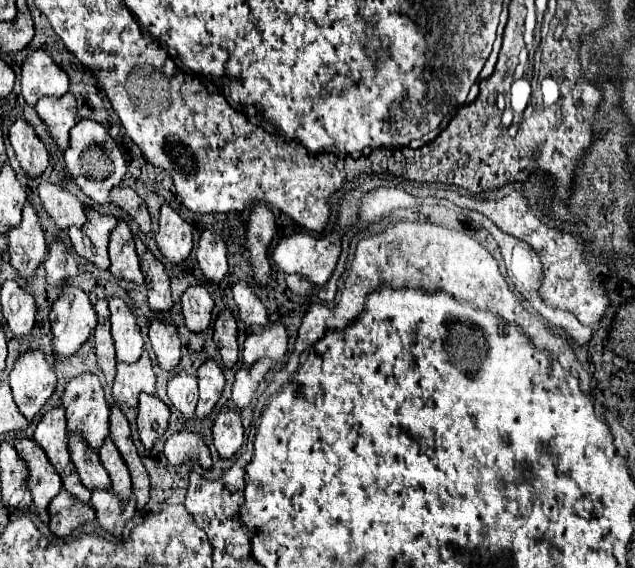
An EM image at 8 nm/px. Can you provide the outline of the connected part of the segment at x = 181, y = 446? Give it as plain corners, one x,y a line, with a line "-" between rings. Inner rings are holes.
176,433
172,435
166,445
164,445
164,455
168,463
172,465
184,465
184,463
194,463
200,465
202,469
210,471
212,469
212,457
204,441
200,439
198,433

